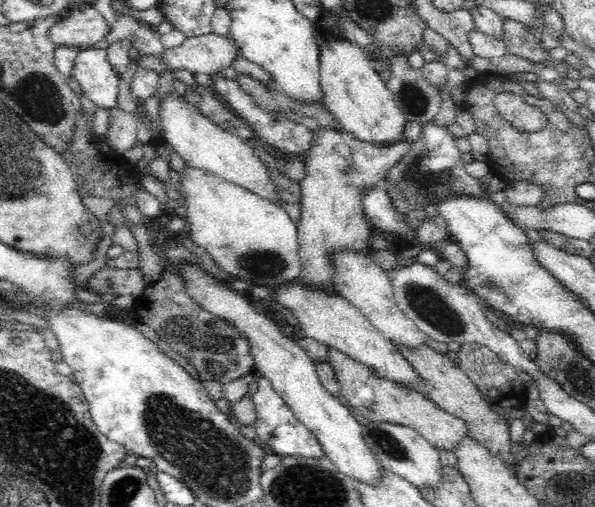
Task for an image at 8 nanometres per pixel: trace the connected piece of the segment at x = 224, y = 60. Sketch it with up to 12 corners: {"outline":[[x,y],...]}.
{"outline":[[211,32],[133,64],[158,75],[215,74],[239,57],[237,42]]}

